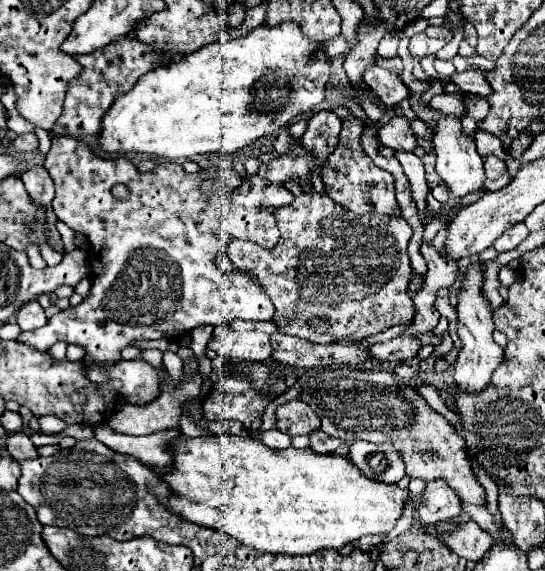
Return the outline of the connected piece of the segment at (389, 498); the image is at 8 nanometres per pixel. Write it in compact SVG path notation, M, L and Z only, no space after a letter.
M213 435L213 437L177 437L173 443L171 443L171 455L173 455L173 463L171 463L171 469L163 475L159 475L161 481L165 481L171 489L171 495L163 499L163 505L167 507L167 511L183 517L185 521L191 521L195 525L201 525L201 527L211 527L211 529L217 529L217 531L223 531L227 533L229 537L235 537L237 541L249 545L249 547L255 547L257 551L267 551L267 553L287 553L287 555L307 555L307 553L315 553L319 549L339 549L347 543L353 543L357 541L359 537L363 535L369 535L369 533L389 533L393 527L395 527L395 521L401 517L401 509L403 509L403 503L407 499L407 491L405 489L399 489L397 485L385 485L385 483L379 483L379 481L373 481L373 479L367 479L359 473L359 469L345 457L339 457L339 455L319 455L315 451L311 451L309 447L307 449L295 449L295 447L287 447L283 451L277 451L277 449L269 449L265 447L261 441L253 439L253 437L239 437L239 435Z

